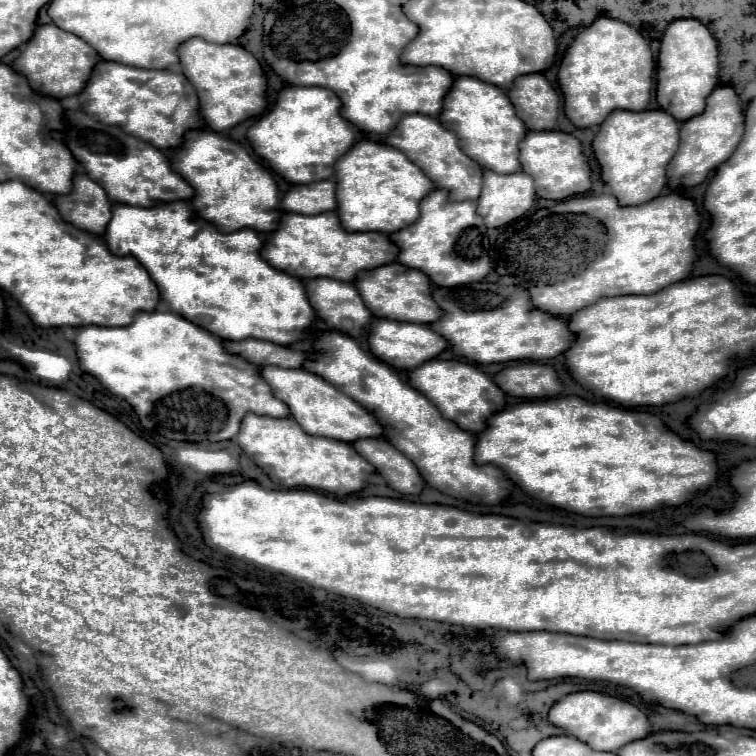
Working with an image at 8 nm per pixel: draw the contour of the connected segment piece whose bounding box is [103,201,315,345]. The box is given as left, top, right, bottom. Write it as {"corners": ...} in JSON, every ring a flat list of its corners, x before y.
{"corners":[[187,201,155,203,151,207,133,207,115,203,113,217,103,233,105,245,113,255,135,257,151,275,159,289,161,299,169,309,183,319,207,329,219,339,241,341,245,337,265,339,279,345,289,345,305,337,305,331,315,319,315,313,307,301,305,287,299,279,273,269,261,261,261,237,253,229,239,229,233,233,221,233,209,221,193,219,193,211]]}

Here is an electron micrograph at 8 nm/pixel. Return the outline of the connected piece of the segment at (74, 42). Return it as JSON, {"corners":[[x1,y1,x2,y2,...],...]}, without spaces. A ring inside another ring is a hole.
{"corners":[[37,25,33,37,27,41,21,49,21,55,13,61,13,69,27,77,31,89,39,95,47,95,53,99,63,99,69,95,77,95,85,81,89,79,89,73,93,71,93,65,99,61,99,55,91,45,87,45,83,39,79,39,73,33,67,33,59,29,57,25]]}

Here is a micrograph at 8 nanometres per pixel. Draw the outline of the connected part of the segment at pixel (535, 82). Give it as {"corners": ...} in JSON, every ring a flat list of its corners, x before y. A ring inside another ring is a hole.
{"corners":[[541,73,517,77,513,87,507,91,507,97,513,103,517,117,525,121,527,129,555,129,559,113,559,95]]}

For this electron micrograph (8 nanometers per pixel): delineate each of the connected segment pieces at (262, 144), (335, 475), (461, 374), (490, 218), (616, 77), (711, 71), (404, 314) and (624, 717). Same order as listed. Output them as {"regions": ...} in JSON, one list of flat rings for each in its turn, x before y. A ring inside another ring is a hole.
{"regions":[[[283,87,275,105,265,111,249,129,247,139,253,151,289,183,309,183,333,177,333,161,353,145,353,131,339,113,341,101,331,89]],[[247,413,241,419,237,443,245,451,245,455,269,475,269,479,285,487,307,487,345,497,359,491,365,485,367,477,373,475,373,467,363,457,357,457,353,445,327,437,307,435,293,421,293,417,275,419]],[[431,359,409,373,409,385,423,393,445,419,453,421,467,433,477,433,477,429,481,429,481,421,485,421,489,413,497,413,497,409,505,407,505,395,501,393,501,389,497,389,497,385,493,385,493,379,471,363]],[[483,171,483,189,477,199,477,213,487,227,501,227,517,217,523,217,533,205,537,195,533,193,533,179,525,173,499,175]],[[599,17,573,39,559,65,557,82,567,119,575,127,591,127,601,125,615,109,643,111,651,97,653,69,649,43,635,27,611,17]],[[675,19,661,39,657,63,657,103,677,121,701,115,711,91,719,85,719,51,709,29,697,19]],[[389,263,371,271,361,271,353,279,355,289,359,291,365,307,375,317,387,317,393,321,413,321,413,323,429,323,437,317,437,305,433,305,433,297,429,297,429,279,425,273,417,269,405,269,405,265]],[[595,691,571,693,557,701,549,711,549,723,565,729,569,735,587,743,595,751,617,751,621,749,621,745,627,745,629,741,635,741,637,737,645,737,645,733,649,733,649,721,643,711,623,699]]]}

